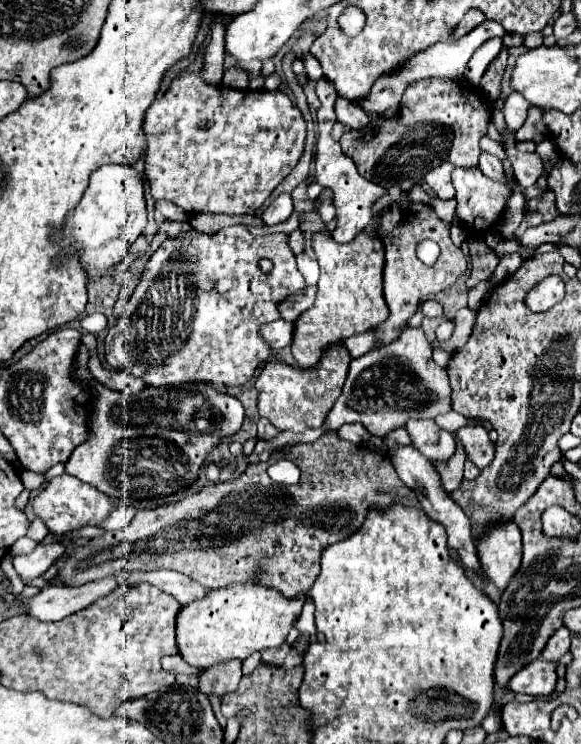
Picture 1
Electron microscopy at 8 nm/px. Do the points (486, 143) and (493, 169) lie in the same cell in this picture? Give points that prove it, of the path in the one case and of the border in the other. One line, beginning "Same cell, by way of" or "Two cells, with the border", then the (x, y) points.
Two cells, with the border (483, 151), (496, 155), (502, 161)

